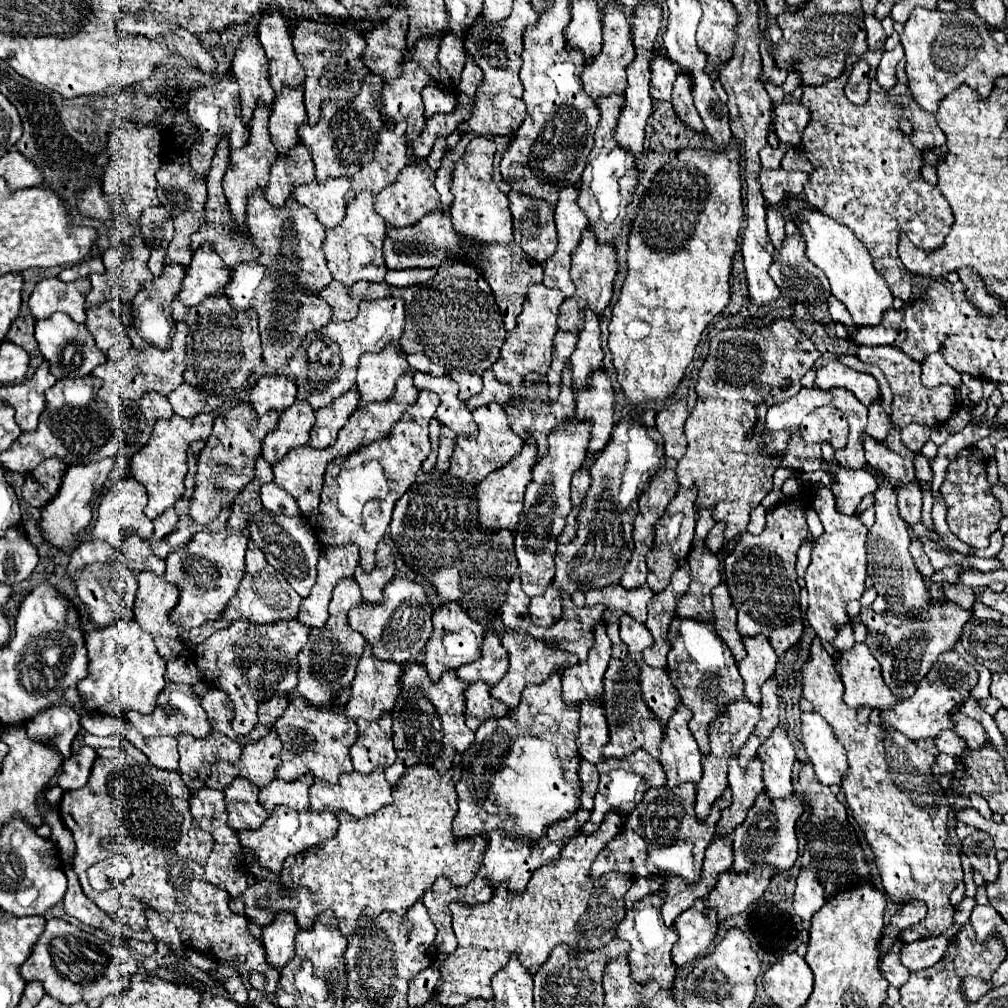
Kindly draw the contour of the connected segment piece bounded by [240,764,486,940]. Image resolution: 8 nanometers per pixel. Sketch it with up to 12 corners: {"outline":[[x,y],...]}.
{"outline":[[458,768],[408,770],[394,802],[288,858],[240,900],[266,928],[332,908],[404,916],[438,876],[470,884],[484,836],[454,840]]}

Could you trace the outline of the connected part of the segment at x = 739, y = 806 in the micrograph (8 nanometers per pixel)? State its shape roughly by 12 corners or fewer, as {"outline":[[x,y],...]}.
{"outline":[[732,758],[730,806],[716,824],[720,838],[744,822],[764,790],[760,760],[740,768]]}

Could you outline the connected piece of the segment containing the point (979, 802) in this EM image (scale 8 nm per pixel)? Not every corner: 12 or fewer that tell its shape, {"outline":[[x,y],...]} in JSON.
{"outline":[[970,794],[970,804],[980,816],[992,818],[988,802],[980,794]]}

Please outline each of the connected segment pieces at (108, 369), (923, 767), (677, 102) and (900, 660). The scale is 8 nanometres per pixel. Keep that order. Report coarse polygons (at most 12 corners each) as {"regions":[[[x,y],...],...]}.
{"regions":[[[176,322],[172,348],[148,346],[92,370],[110,394],[138,400],[154,390],[168,396],[184,380],[188,326]],[[818,638],[802,696],[842,742],[840,788],[892,902],[952,924],[962,882],[934,754],[858,724]],[[682,74],[674,84],[672,106],[680,122],[704,134],[692,102],[690,80]],[[950,600],[918,616],[870,606],[866,644],[902,702],[970,620]]]}

